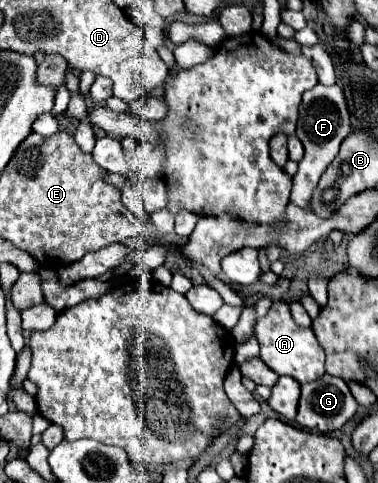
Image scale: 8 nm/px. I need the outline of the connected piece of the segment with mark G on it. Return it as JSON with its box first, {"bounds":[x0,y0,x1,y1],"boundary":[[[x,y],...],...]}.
{"bounds":[296,375,356,433],"boundary":[[[322,375],[312,383],[302,385],[296,421],[300,427],[318,433],[340,429],[356,413],[356,399],[348,385],[330,375]]]}

